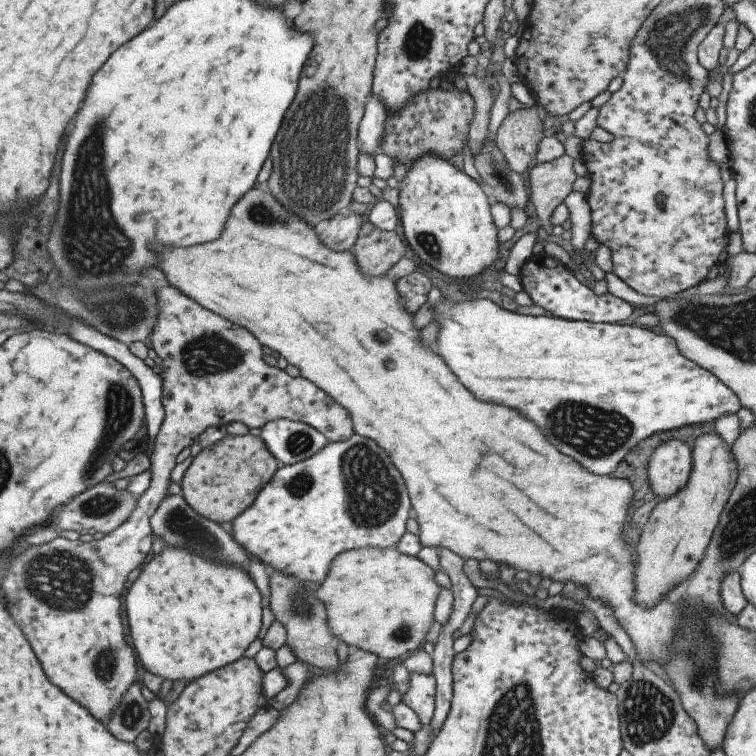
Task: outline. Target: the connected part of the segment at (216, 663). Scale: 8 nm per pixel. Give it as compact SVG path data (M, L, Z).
M163 546L162 550L154 557L147 558L145 565L139 577L131 583L129 590L125 594L125 618L127 618L127 626L129 626L129 636L131 636L131 644L133 650L137 654L137 660L141 662L141 666L147 672L161 676L165 680L181 680L181 682L190 683L192 680L198 679L208 672L213 672L221 667L227 666L229 663L235 662L237 659L243 658L243 652L255 638L257 632L261 628L261 596L253 581L248 574L241 572L239 568L229 568L229 566L217 566L211 564L207 560L199 560L199 556L187 552L187 550L171 549Z

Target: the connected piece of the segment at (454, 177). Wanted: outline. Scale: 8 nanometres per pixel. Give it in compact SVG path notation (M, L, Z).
M425 155L409 165L405 177L399 183L398 205L401 210L399 218L403 236L409 248L421 262L441 272L443 276L457 280L473 278L485 272L489 266L493 266L493 262L498 258L498 228L492 221L489 198L479 184L454 168L451 162L433 155Z

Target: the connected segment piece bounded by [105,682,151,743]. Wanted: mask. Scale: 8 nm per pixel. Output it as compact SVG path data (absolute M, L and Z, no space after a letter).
M133 682L122 694L117 707L111 713L105 728L117 740L133 743L133 740L149 726L149 711L140 692L141 684Z

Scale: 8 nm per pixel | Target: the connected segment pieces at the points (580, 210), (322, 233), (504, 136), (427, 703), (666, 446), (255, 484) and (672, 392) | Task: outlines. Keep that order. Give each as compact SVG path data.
M571 191L563 200L569 213L569 220L571 222L571 239L573 249L583 249L585 240L590 235L590 210L587 206L585 196Z
M345 211L324 222L316 231L316 235L320 243L331 252L348 252L356 242L361 225L359 215Z
M534 105L525 110L507 113L497 129L494 144L503 155L509 170L523 174L542 138L542 122L537 118L537 108Z
M408 672L407 689L400 702L415 712L420 726L429 724L435 712L434 694L436 682L432 673Z
M676 439L661 443L650 454L647 466L651 492L657 498L669 499L687 484L692 467L690 448Z
M226 435L193 457L182 476L179 494L202 517L219 524L231 522L253 502L278 467L259 435Z
M431 287L427 292L426 302L431 306L433 312L432 322L437 322L437 340L435 340L435 354L445 362L445 366L457 376L457 380L477 398L483 402L499 404L513 408L521 416L525 416L529 422L537 424L541 434L547 438L547 442L561 454L569 456L575 460L581 468L585 468L591 474L603 474L611 476L617 465L623 460L623 457L643 439L654 435L655 433L673 431L683 427L695 427L696 425L705 425L713 423L720 416L729 416L735 414L740 408L738 398L727 388L718 378L715 378L710 372L695 364L692 360L684 357L677 348L675 341L666 334L656 334L653 330L642 328L640 326L623 325L616 323L590 323L587 321L572 321L559 317L532 316L517 314L515 311L505 310L496 305L489 299L473 300L450 300L442 297L440 291Z

